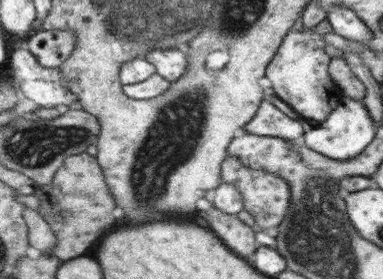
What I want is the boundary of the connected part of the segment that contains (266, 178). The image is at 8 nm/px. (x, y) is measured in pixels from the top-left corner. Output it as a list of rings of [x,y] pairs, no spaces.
[[[226,155],[224,158],[221,165],[221,180],[225,184],[231,184],[239,192],[239,196],[243,200],[244,209],[255,217],[254,231],[269,230],[269,228],[277,227],[291,207],[289,182],[279,177],[279,175],[275,175],[275,173],[243,165],[235,155]]]

